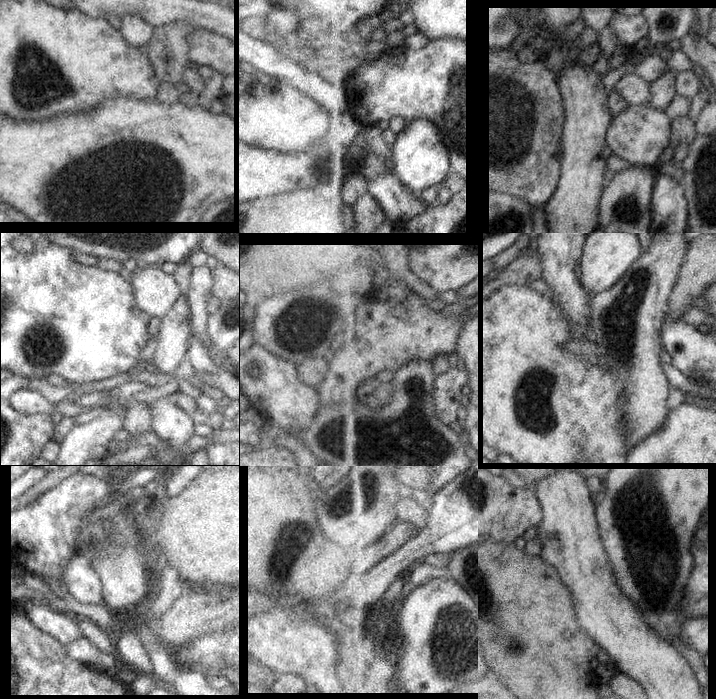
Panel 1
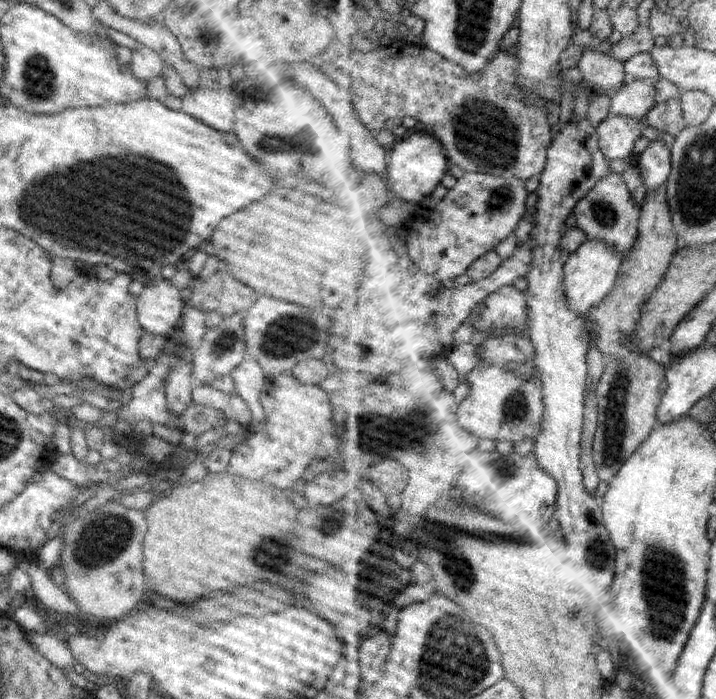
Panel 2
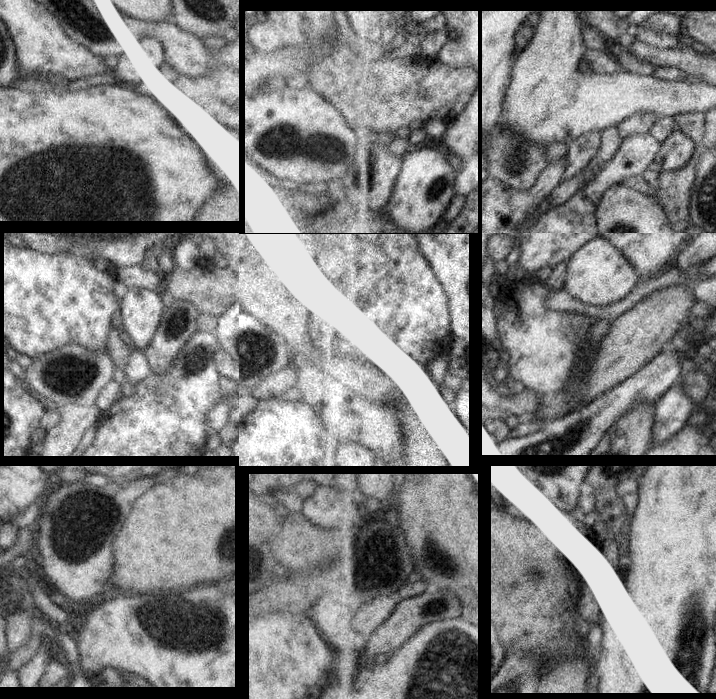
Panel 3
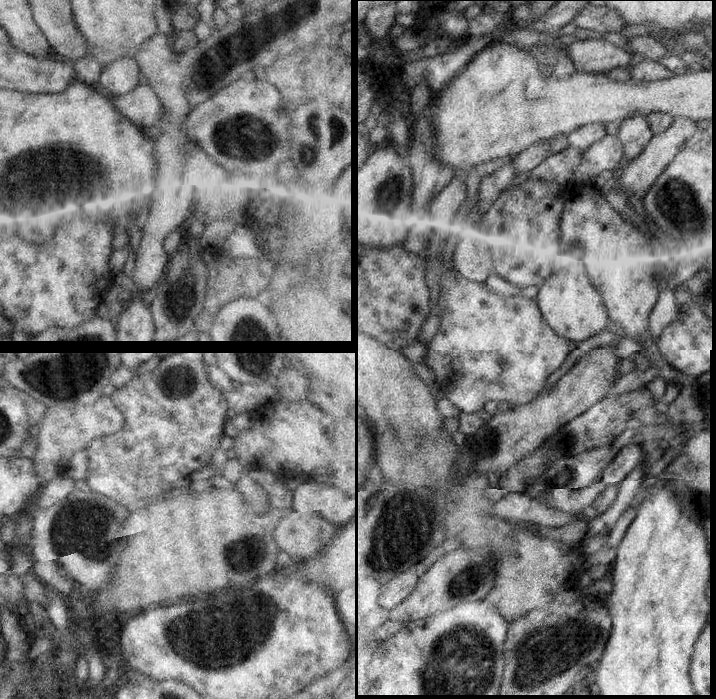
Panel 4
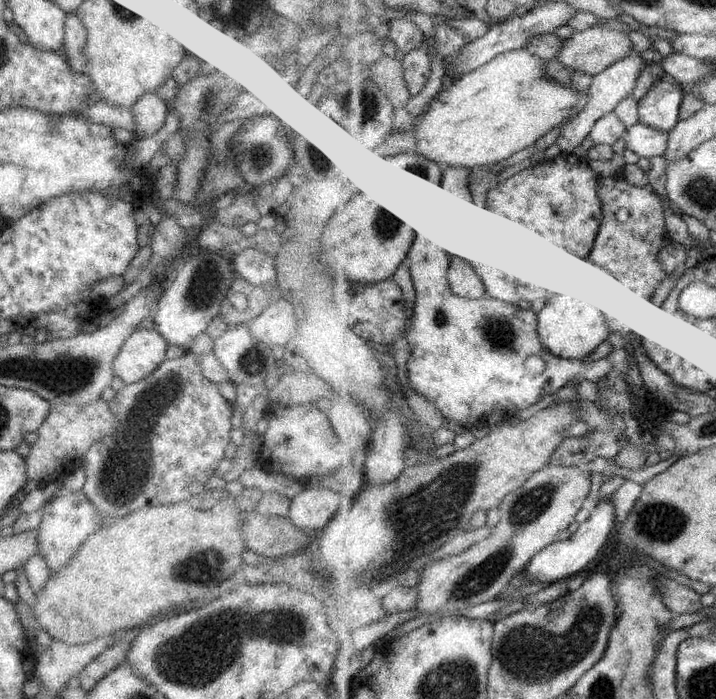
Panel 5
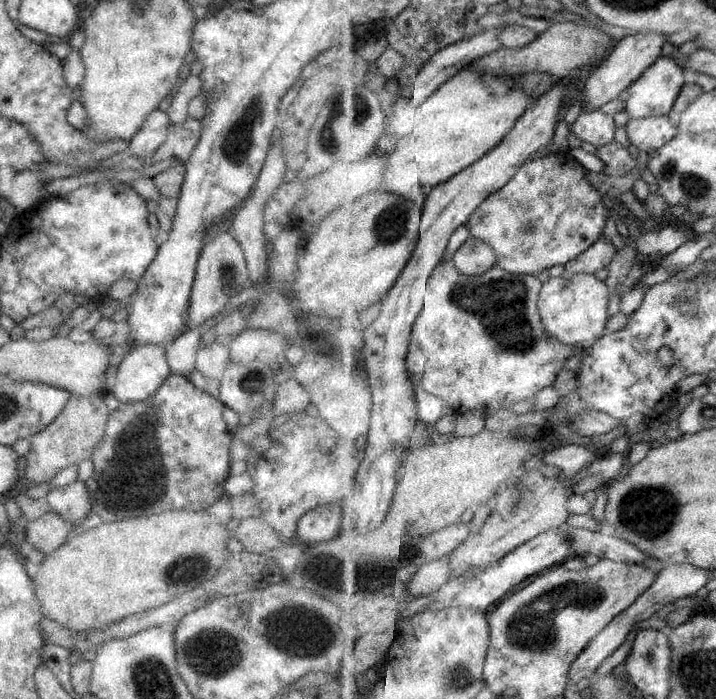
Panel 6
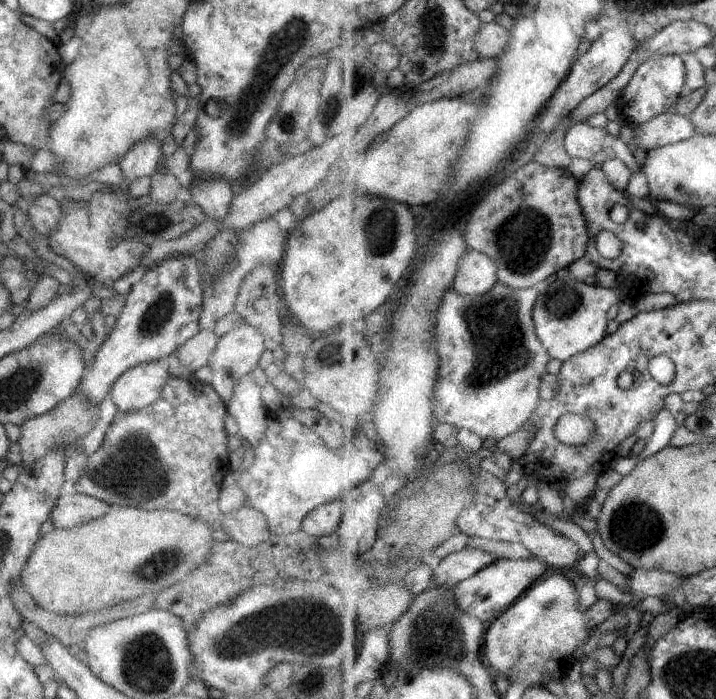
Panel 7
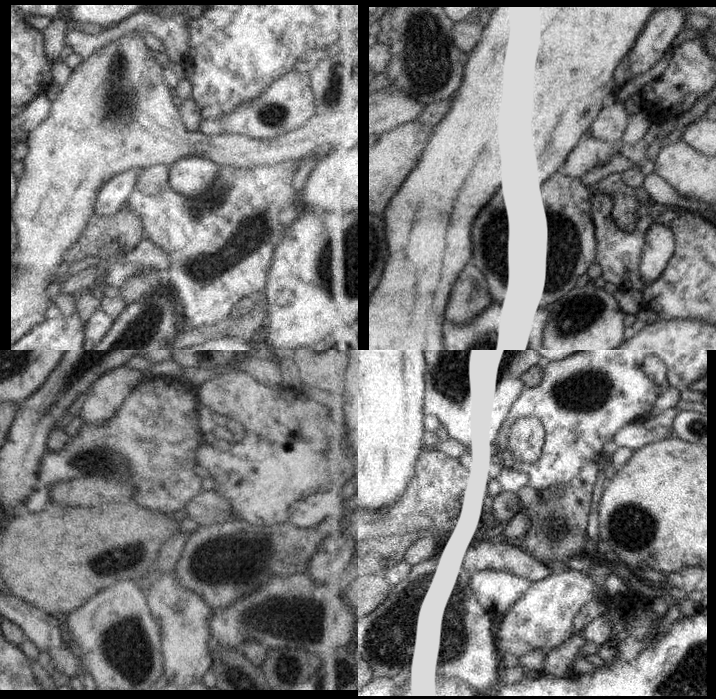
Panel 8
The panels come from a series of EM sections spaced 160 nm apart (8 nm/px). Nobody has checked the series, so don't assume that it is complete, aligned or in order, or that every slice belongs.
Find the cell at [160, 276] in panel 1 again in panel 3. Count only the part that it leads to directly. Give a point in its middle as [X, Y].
[140, 310]

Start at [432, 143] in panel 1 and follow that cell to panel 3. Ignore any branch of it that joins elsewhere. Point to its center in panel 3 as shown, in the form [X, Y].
[423, 192]

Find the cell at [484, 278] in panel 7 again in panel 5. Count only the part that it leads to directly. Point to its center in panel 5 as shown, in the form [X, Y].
[464, 279]

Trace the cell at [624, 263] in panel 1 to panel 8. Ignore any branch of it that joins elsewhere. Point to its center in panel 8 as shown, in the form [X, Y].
[586, 324]

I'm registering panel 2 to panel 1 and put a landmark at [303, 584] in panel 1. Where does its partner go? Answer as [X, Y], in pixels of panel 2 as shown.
[297, 596]

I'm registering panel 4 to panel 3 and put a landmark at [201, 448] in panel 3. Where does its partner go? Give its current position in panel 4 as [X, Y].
[199, 456]

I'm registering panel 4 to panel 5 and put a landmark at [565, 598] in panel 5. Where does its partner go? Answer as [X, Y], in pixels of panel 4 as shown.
[579, 588]

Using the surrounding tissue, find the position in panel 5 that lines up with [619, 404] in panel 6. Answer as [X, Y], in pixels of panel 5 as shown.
[611, 427]

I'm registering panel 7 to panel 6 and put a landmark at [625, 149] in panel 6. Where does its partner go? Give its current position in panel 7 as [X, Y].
[625, 159]

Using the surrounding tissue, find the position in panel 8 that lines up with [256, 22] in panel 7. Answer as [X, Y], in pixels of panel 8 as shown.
[254, 26]

